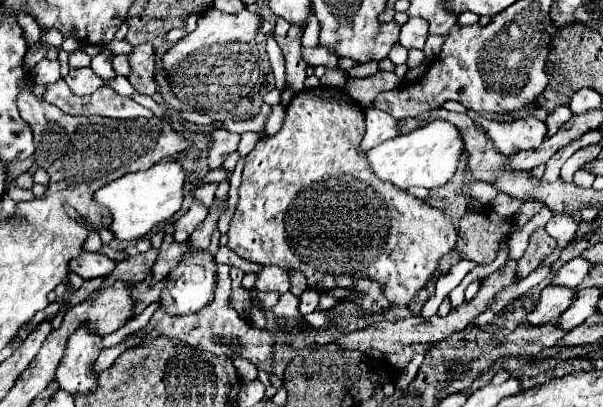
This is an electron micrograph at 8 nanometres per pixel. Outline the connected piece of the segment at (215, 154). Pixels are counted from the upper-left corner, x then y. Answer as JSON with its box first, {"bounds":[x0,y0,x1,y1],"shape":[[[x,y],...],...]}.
{"bounds":[209,129,239,169],"shape":[[[219,129],[219,131],[213,131],[209,135],[209,143],[211,143],[211,147],[209,147],[209,169],[217,169],[217,167],[221,167],[223,157],[237,149],[239,135],[229,133],[225,129]]]}

